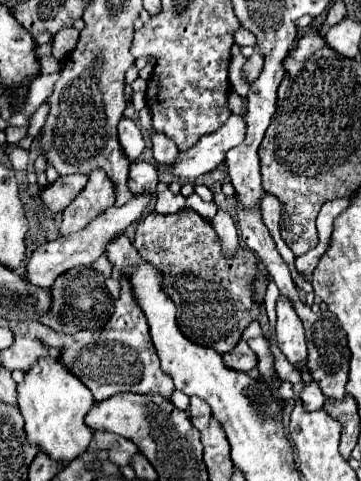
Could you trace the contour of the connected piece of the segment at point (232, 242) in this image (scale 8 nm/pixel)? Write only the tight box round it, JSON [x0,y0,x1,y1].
[210,207,240,259]

